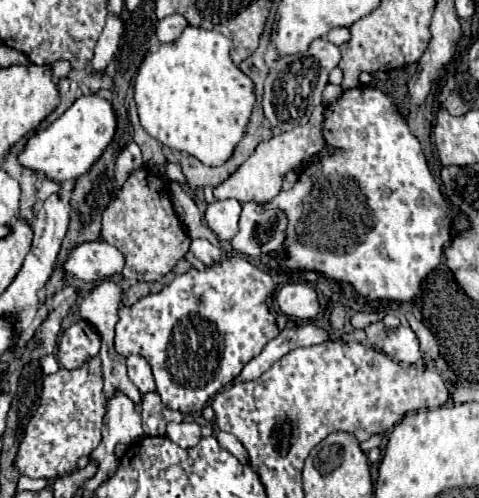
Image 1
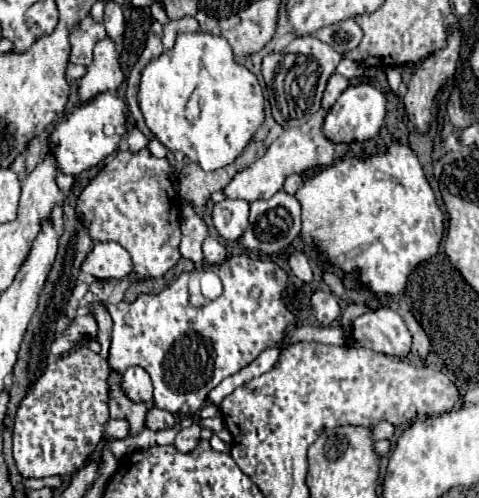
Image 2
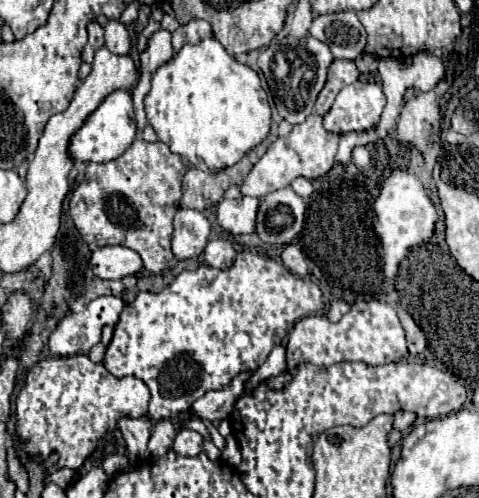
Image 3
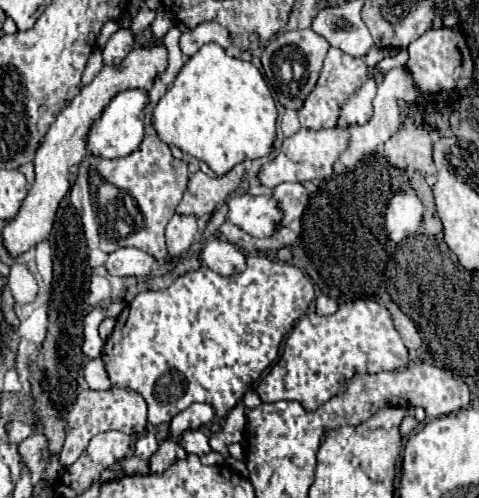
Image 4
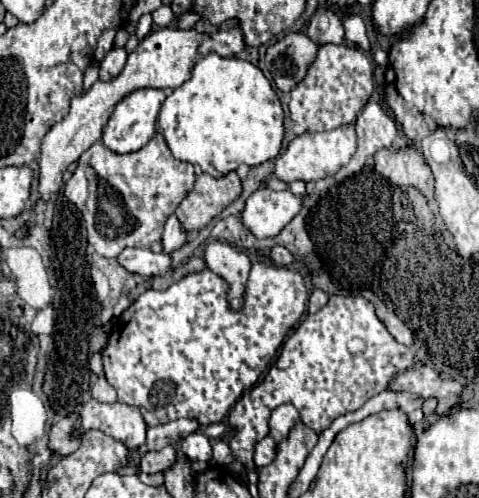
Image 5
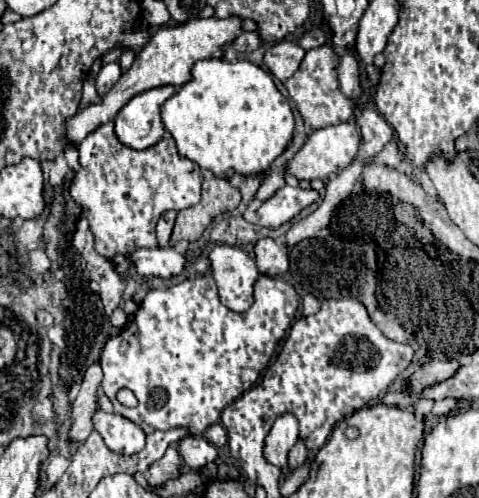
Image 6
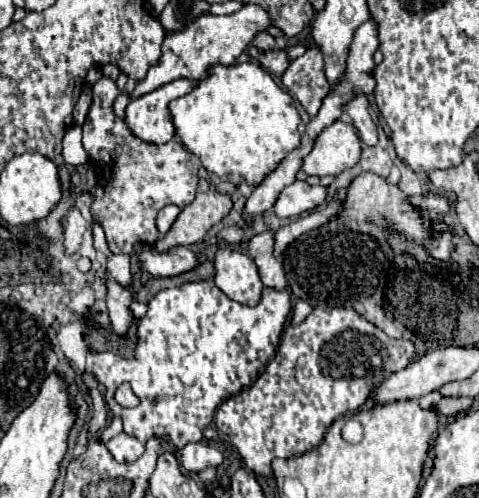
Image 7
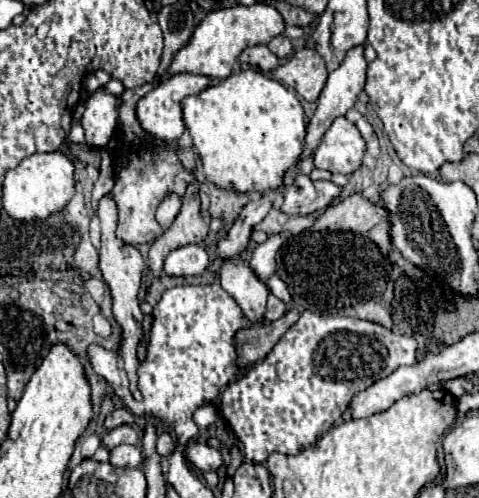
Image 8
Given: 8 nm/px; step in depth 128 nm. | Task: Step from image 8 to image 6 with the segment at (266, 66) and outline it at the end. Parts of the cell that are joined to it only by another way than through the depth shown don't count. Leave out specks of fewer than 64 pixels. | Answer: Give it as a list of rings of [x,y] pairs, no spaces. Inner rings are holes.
[[[282,40],[272,44],[266,54],[264,54],[264,64],[268,66],[268,70],[280,80],[288,80],[296,68],[300,66],[300,60],[304,58],[306,50],[300,48],[300,44],[290,42],[290,40]]]

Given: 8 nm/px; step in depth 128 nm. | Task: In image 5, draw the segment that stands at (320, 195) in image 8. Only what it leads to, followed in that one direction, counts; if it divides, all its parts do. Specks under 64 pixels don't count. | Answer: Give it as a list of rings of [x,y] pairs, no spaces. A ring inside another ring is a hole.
[[[260,188],[244,204],[240,214],[242,224],[256,238],[272,238],[276,236],[302,208],[302,198],[284,192],[274,192],[268,188]]]

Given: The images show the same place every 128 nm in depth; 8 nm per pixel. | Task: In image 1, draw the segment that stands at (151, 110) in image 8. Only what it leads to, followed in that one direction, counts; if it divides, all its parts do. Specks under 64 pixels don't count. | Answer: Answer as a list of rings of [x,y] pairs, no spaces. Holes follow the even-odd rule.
[[[96,94],[80,96],[58,120],[28,138],[18,160],[20,164],[24,164],[24,168],[42,172],[48,180],[56,184],[72,182],[80,174],[88,172],[88,168],[100,158],[100,152],[104,152],[104,148],[110,144],[114,130],[116,116],[112,104]]]

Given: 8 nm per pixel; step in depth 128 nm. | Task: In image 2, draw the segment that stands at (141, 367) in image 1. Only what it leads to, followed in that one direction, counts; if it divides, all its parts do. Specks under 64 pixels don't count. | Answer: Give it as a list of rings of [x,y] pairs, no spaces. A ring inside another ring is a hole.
[[[132,366],[124,372],[122,388],[128,394],[128,398],[132,398],[134,402],[150,402],[152,400],[150,376],[140,366]]]

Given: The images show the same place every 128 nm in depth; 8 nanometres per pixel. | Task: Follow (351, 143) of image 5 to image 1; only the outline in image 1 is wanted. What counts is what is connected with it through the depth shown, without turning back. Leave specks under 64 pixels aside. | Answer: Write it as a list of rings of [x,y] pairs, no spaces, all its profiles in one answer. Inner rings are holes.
[[[316,108],[308,120],[308,124],[296,126],[290,132],[282,132],[280,136],[272,136],[270,140],[264,140],[256,146],[254,154],[234,172],[230,174],[220,186],[214,188],[216,200],[234,198],[238,202],[254,202],[254,204],[266,204],[270,202],[280,190],[282,190],[282,176],[300,166],[304,160],[312,158],[324,148],[324,136],[322,136],[322,120],[324,120],[324,108]]]

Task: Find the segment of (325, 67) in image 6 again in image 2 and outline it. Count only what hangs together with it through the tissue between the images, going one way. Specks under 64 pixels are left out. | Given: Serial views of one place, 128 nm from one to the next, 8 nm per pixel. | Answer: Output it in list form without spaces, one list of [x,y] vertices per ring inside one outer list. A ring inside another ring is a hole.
[[[332,74],[330,80],[328,80],[328,86],[326,86],[326,90],[324,90],[324,96],[322,96],[322,108],[328,110],[348,86],[350,86],[350,82],[348,82],[344,76]]]

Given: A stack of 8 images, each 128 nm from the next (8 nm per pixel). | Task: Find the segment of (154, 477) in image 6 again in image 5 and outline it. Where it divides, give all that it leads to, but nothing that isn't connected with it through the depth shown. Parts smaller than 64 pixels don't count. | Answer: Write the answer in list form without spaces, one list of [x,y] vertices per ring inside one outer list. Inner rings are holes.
[[[172,446],[162,448],[160,452],[146,452],[140,458],[140,470],[146,474],[156,474],[156,472],[162,472],[164,468],[168,468],[174,460],[176,460],[176,450]]]

